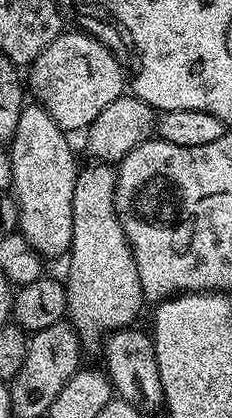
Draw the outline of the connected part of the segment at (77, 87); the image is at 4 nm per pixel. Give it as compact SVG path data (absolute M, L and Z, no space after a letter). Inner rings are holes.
M62 31L27 69L27 89L32 100L42 105L66 131L88 130L89 124L99 119L99 114L115 103L127 89L127 74L112 53L92 32L69 33Z

